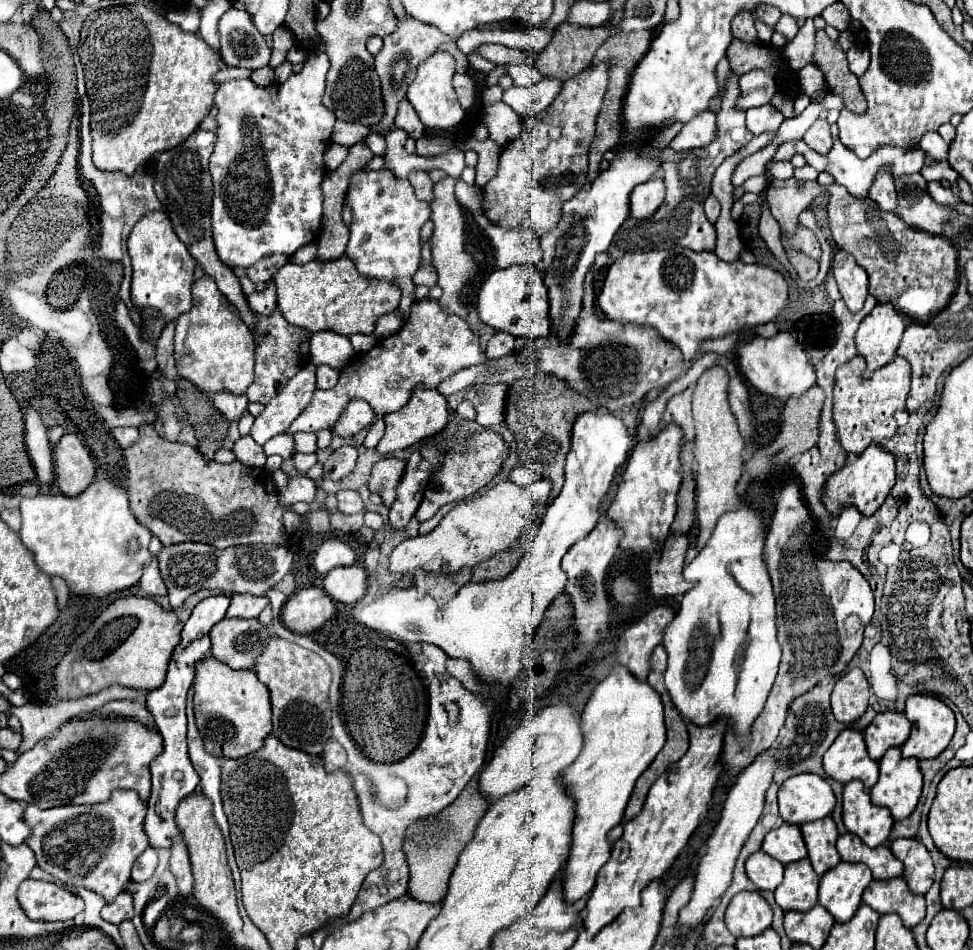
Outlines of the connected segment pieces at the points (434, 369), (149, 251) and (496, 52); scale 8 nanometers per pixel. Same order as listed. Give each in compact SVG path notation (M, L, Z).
M418 301L418 305L414 305L414 309L410 311L406 329L400 329L392 337L382 339L374 349L358 355L352 363L348 363L346 369L340 371L338 385L330 391L316 391L314 405L310 401L310 407L306 407L300 417L296 417L286 433L294 435L298 431L316 433L320 429L332 429L332 425L352 399L366 401L376 415L388 415L406 405L412 389L418 383L428 389L436 389L444 379L466 367L478 365L484 359L486 355L480 349L478 337L470 331L464 319L444 313L442 309L438 309L436 301Z
M160 211L146 213L132 229L128 237L128 253L132 257L132 285L130 297L138 311L156 309L156 315L170 323L182 313L190 311L192 281L194 281L194 257L190 257L186 245L176 237L170 219Z
M488 43L488 45L480 45L480 55L488 61L492 61L494 65L500 65L500 63L512 63L512 65L522 65L522 63L528 63L528 55L524 51L516 51L516 49L510 49L510 47L504 47L504 45L494 45L494 43Z

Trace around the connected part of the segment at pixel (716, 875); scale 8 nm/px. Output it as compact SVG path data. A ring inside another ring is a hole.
M776 743L770 749L762 751L734 781L734 785L730 787L728 799L724 803L722 809L722 817L712 833L712 837L708 839L708 849L704 853L704 857L698 861L698 869L696 869L696 885L694 885L694 893L690 897L690 903L680 911L680 925L682 929L692 929L698 927L700 923L704 923L706 915L718 905L722 893L726 891L728 883L732 881L732 871L734 871L734 863L738 859L738 853L742 849L742 845L746 843L750 831L754 829L754 825L758 823L762 809L764 809L764 795L766 789L770 787L774 773L778 769L780 763L780 755L782 755L782 745Z

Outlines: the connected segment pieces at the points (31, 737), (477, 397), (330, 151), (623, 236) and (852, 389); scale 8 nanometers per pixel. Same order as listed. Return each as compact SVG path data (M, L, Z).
M108 687L100 693L94 693L94 695L88 695L88 697L82 697L82 699L74 699L74 701L60 701L60 703L54 703L54 705L40 705L40 703L26 703L22 707L12 707L12 715L16 715L22 723L22 745L18 747L18 753L24 753L26 749L30 749L38 739L46 739L50 733L54 733L64 721L80 715L80 713L90 713L90 711L96 711L98 707L102 707L104 703L112 701L112 699L132 699L138 691L136 689L126 689L126 687Z
M506 383L496 385L476 385L464 391L464 401L470 401L476 409L476 423L484 427L494 427L504 421L506 403Z
M330 143L326 153L324 153L324 165L328 171L336 171L338 165L346 159L348 155L348 149L344 145L338 145L338 143Z
M730 73L724 83L722 109L718 113L718 141L712 141L710 145L690 151L690 153L678 153L670 147L662 149L660 161L662 161L662 169L666 173L664 175L664 183L666 183L664 205L660 205L656 215L652 215L648 219L624 221L622 227L618 229L610 249L598 255L596 265L600 265L600 267L610 265L616 257L620 257L628 251L670 249L676 245L692 249L692 251L714 251L716 249L716 229L714 229L714 225L710 225L710 221L706 221L706 215L704 215L704 201L710 195L710 179L726 157L734 155L738 149L742 149L754 137L744 125L744 111L736 109L738 97L740 97L738 75Z
M856 355L846 365L842 365L836 373L834 387L834 423L838 429L838 439L848 455L860 455L872 443L884 443L894 437L898 431L898 423L894 413L898 409L906 409L906 399L910 393L910 363L896 355L888 365L878 369L872 379L864 379L866 361L862 355Z

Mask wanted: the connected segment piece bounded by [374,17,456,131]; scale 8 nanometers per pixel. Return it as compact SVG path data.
M396 17L396 31L384 37L384 47L374 57L376 59L374 65L376 65L376 71L378 71L380 81L382 81L382 95L384 95L384 105L386 105L386 115L384 115L382 123L374 125L374 131L388 129L392 125L398 101L402 101L406 97L406 89L408 89L410 81L414 79L414 73L416 73L418 65L426 57L430 57L430 53L434 53L446 41L456 41L456 39L454 37L446 37L444 33L438 33L438 29L434 29L432 25L414 21L412 17L404 17L404 19Z

